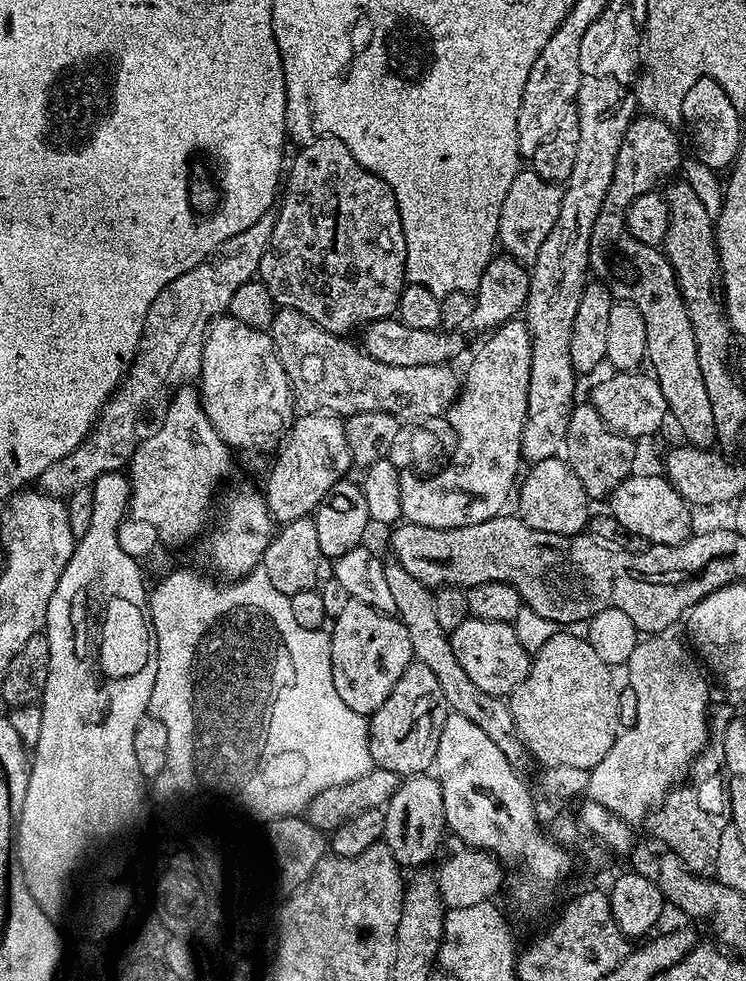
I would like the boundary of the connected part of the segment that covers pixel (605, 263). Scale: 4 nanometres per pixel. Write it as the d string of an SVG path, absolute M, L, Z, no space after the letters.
M628 230L622 231L612 244L613 256L595 261L594 268L604 272L603 279L617 301L635 306L646 322L646 357L651 371L666 390L668 407L673 421L684 415L710 410L713 404L702 382L702 366L698 364L698 342L690 314L684 313L685 300L677 283L676 269L659 247L643 244Z

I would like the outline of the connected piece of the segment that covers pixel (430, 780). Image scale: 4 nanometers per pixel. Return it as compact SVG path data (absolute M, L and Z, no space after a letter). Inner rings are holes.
M417 774L401 779L400 788L384 808L384 839L396 863L405 869L424 864L444 840L444 803L440 781L432 774Z

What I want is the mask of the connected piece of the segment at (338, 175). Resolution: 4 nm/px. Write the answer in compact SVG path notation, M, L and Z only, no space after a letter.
M317 136L301 148L292 169L290 164L286 172L280 213L274 216L272 237L262 254L258 278L270 290L276 305L306 314L327 332L346 334L355 324L391 317L406 287L406 242L392 188L380 176L361 167L336 136Z

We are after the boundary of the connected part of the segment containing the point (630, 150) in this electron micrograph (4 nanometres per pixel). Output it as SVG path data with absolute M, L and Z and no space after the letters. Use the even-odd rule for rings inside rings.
M640 114L633 119L626 134L622 138L622 146L618 146L618 158L614 166L614 176L608 187L607 207L627 209L639 196L653 191L657 187L659 180L664 180L667 176L672 176L680 168L680 140L676 137L677 129L671 124L661 120L659 116L651 114Z

